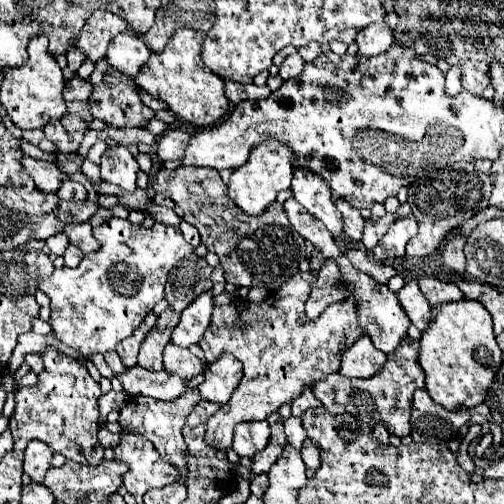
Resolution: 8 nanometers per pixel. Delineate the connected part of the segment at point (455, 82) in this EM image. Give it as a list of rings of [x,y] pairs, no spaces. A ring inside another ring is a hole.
[[[450,67],[450,71],[446,73],[446,93],[448,95],[458,95],[460,91],[462,91],[460,71],[456,67]]]

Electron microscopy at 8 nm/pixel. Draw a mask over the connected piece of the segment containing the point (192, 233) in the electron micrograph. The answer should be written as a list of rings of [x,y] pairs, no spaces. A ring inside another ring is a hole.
[[[182,220],[182,223],[180,223],[180,229],[183,233],[184,238],[192,246],[197,247],[200,244],[200,235],[199,235],[198,230],[194,226]]]

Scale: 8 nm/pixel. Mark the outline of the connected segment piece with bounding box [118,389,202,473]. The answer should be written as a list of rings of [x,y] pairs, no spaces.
[[[192,389],[190,393],[186,393],[184,397],[180,397],[178,401],[154,401],[150,397],[132,397],[130,405],[126,405],[120,411],[118,421],[122,425],[122,435],[126,433],[138,433],[144,435],[146,439],[150,439],[154,443],[154,447],[158,449],[158,453],[170,461],[174,467],[178,467],[178,471],[186,471],[186,443],[182,439],[182,427],[186,425],[186,417],[190,415],[190,411],[194,409],[194,405],[200,401],[200,393],[198,389]]]

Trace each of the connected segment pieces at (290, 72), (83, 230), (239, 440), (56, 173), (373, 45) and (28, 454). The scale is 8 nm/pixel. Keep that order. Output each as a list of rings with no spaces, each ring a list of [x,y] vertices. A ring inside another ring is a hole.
[[[294,53],[294,55],[288,55],[286,59],[284,59],[284,63],[280,65],[280,77],[286,81],[286,79],[290,79],[290,77],[296,77],[298,73],[302,73],[302,69],[304,69],[304,59],[298,55],[298,53]]]
[[[70,223],[70,225],[66,225],[64,235],[66,235],[68,241],[70,241],[72,245],[76,245],[84,255],[88,255],[88,253],[92,253],[92,251],[98,249],[98,241],[96,241],[94,235],[92,235],[90,223],[76,223],[76,225]]]
[[[252,421],[252,423],[240,423],[234,429],[234,451],[238,455],[252,457],[252,453],[264,449],[270,439],[270,425],[268,421]]]
[[[24,155],[22,165],[24,165],[26,173],[34,179],[34,183],[40,191],[44,191],[44,193],[56,193],[58,191],[62,173],[54,163],[42,161],[42,159],[32,159],[32,157]]]
[[[382,21],[362,29],[358,33],[356,43],[364,57],[374,57],[378,53],[384,53],[390,45],[394,45],[394,35],[392,35],[392,29]]]
[[[30,441],[24,451],[24,473],[34,481],[42,483],[46,471],[50,469],[52,451],[42,441]]]

